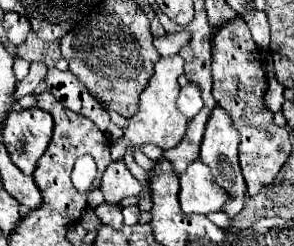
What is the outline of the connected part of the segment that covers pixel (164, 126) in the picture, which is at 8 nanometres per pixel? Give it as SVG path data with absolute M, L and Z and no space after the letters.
M179 55L161 57L157 61L155 75L151 77L147 89L141 93L141 101L139 101L137 113L129 119L127 129L123 129L123 137L111 144L112 161L122 157L127 147L137 147L137 145L143 145L143 143L153 143L159 149L167 151L167 149L171 149L171 147L181 143L181 139L185 137L187 125L189 125L189 119L177 109L177 93L179 93L177 77L183 73L183 65L185 65L185 61Z

